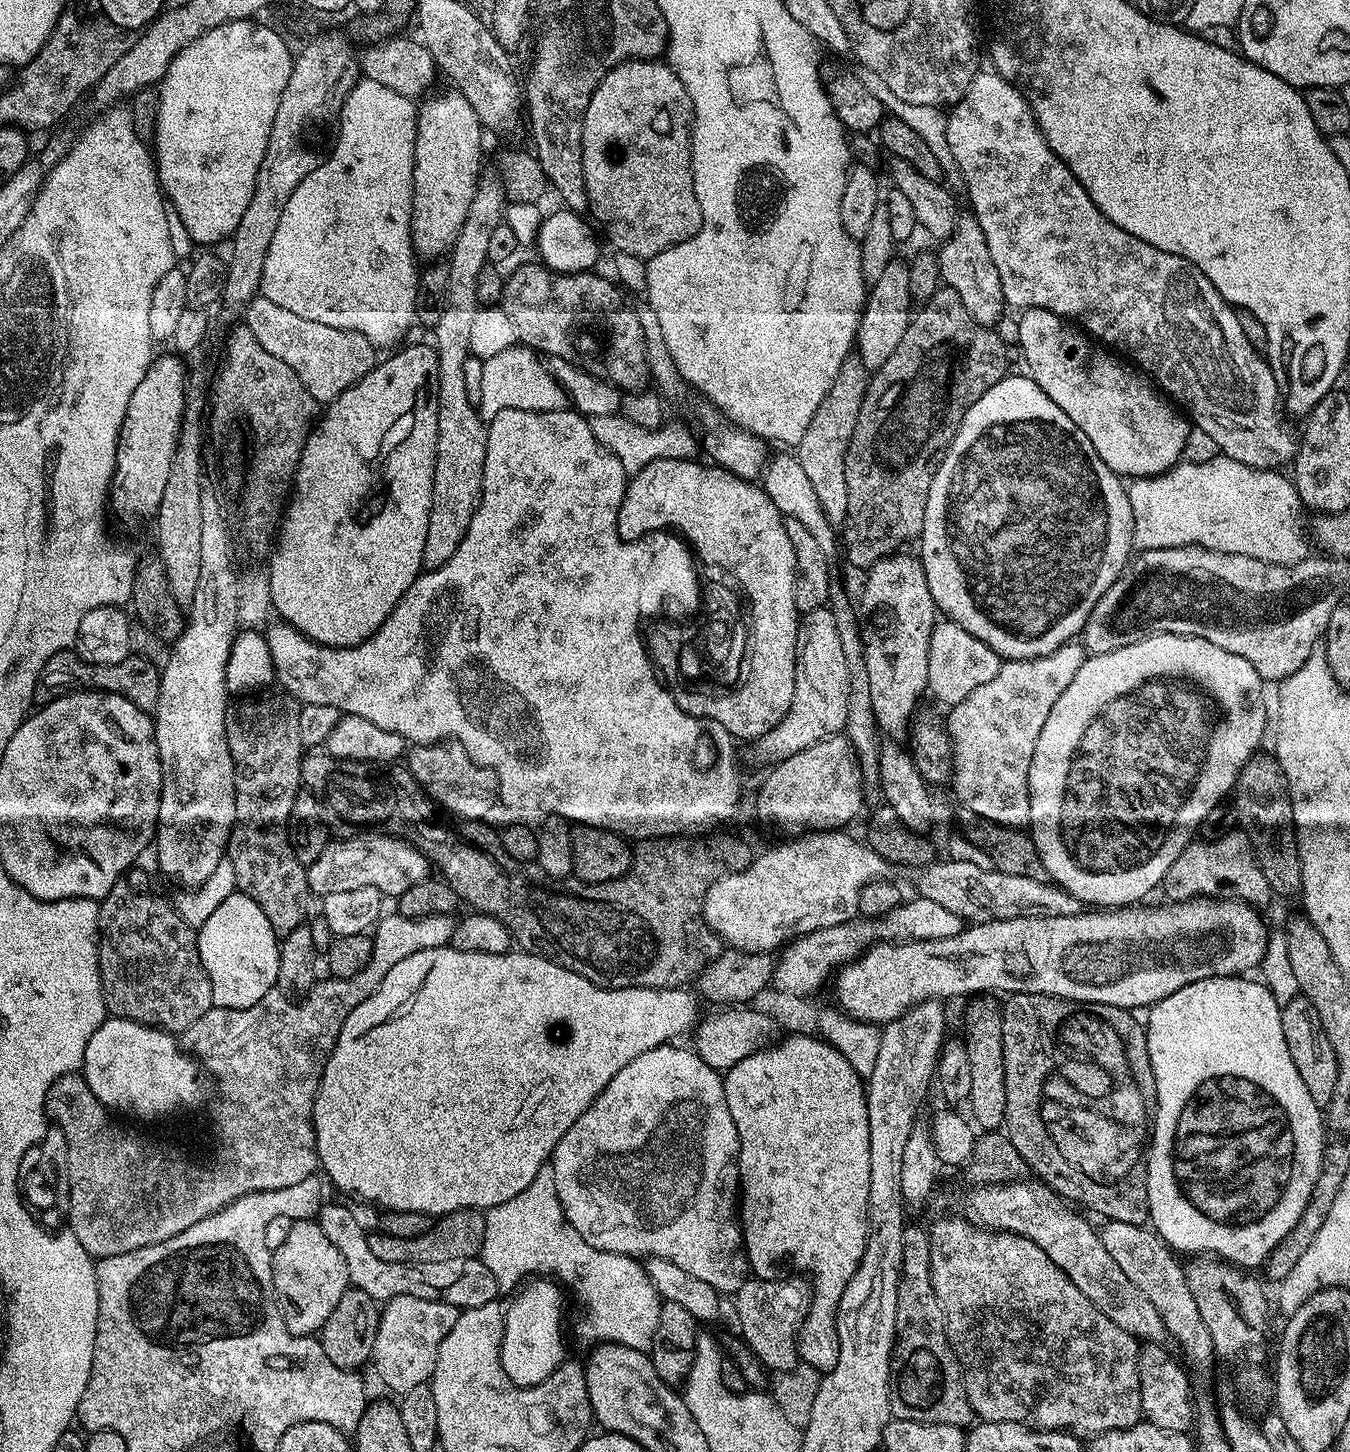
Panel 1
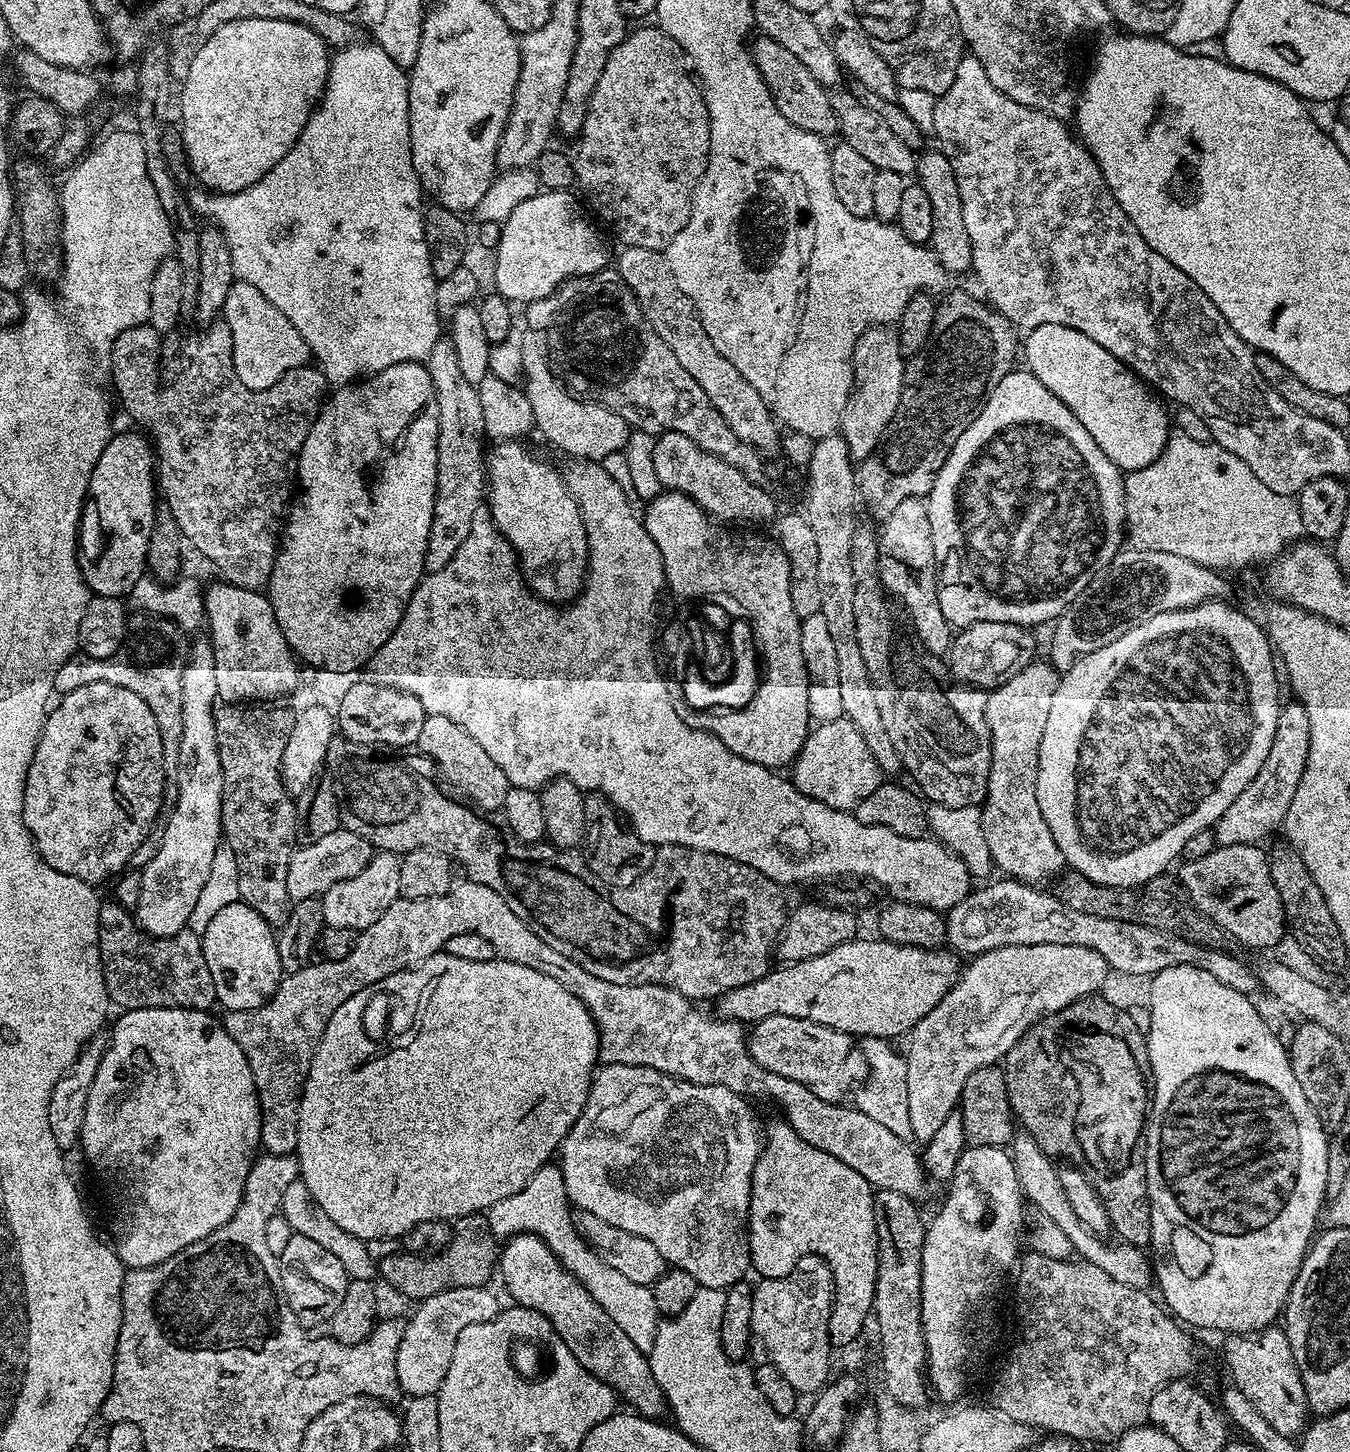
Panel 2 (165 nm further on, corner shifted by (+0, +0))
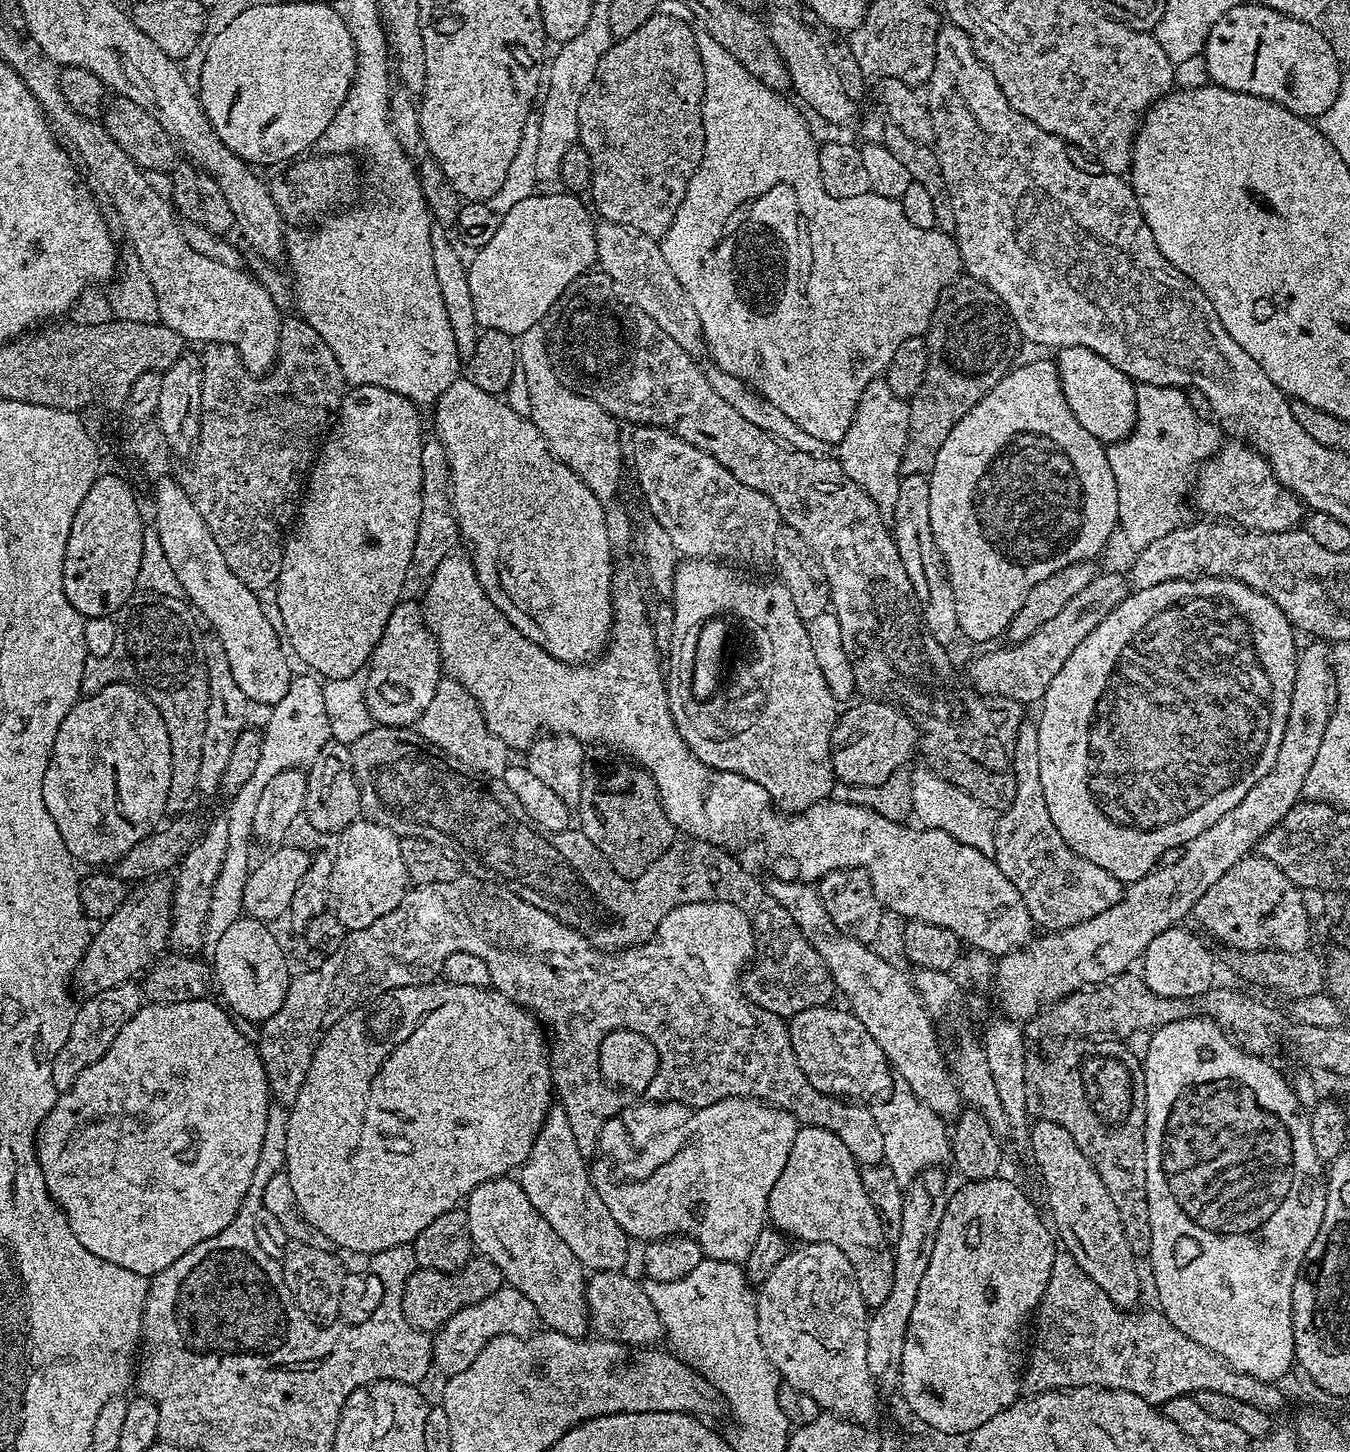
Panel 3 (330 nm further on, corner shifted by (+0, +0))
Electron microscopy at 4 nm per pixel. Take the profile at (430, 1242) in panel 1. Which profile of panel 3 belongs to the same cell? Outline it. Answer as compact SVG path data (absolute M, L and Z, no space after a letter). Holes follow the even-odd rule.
M479 1254L473 1255L468 1264L457 1272L442 1273L417 1267L402 1290L402 1314L406 1314L406 1322L410 1322L410 1326L420 1332L432 1334L454 1314L458 1314L458 1310L482 1302L482 1298L490 1298L494 1290L505 1287L505 1284L498 1266L494 1266L494 1262L488 1257Z

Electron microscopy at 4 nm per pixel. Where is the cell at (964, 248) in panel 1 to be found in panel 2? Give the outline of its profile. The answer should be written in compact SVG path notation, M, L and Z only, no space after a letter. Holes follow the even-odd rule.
M939 150L921 151L916 157L915 179L926 190L930 198L930 206L934 213L934 234L930 247L940 259L941 266L950 274L968 272L972 267L972 251L970 250L970 234L966 234L966 222L962 222L962 198L958 198L958 184L954 178L954 168Z

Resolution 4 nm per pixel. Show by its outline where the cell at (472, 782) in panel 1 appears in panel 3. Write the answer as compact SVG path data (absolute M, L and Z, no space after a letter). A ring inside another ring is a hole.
M441 679L440 685L434 690L430 706L422 710L418 731L422 738L426 738L426 742L436 747L437 752L463 766L469 773L485 772L488 776L496 776L492 778L500 778L510 766L508 744L502 742L502 738L498 738L490 726L486 726L478 702L456 680Z

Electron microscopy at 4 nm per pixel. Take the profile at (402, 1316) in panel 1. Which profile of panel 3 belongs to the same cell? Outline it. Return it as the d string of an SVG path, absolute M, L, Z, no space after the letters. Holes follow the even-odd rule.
M511 1286L494 1290L490 1298L482 1298L482 1302L458 1310L458 1314L454 1314L441 1328L436 1329L431 1337L435 1371L440 1371L444 1378L462 1374L462 1370L468 1369L474 1358L482 1354L486 1342L499 1336L531 1336L541 1324L538 1310L534 1310L534 1302L530 1302L526 1294Z

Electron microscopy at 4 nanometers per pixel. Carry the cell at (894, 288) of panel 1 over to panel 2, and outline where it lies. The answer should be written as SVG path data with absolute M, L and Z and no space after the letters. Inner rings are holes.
M870 326L858 338L852 355L852 393L840 415L838 435L848 447L853 462L865 460L883 436L898 410L904 389L906 357L900 352L900 338L888 326Z

